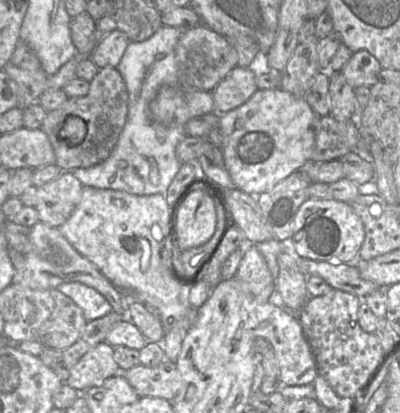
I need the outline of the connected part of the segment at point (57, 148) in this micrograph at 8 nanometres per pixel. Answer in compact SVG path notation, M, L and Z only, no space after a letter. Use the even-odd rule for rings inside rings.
M106 66L97 72L95 77L89 82L89 91L84 96L69 97L67 101L55 110L46 113L40 129L47 135L55 154L55 165L62 171L71 171L78 168L88 168L103 162L108 158L115 147L118 138L123 130L128 115L128 91L121 74L116 67ZM68 117L80 117L87 126L87 133L84 140L78 145L70 145L61 139L59 132Z

